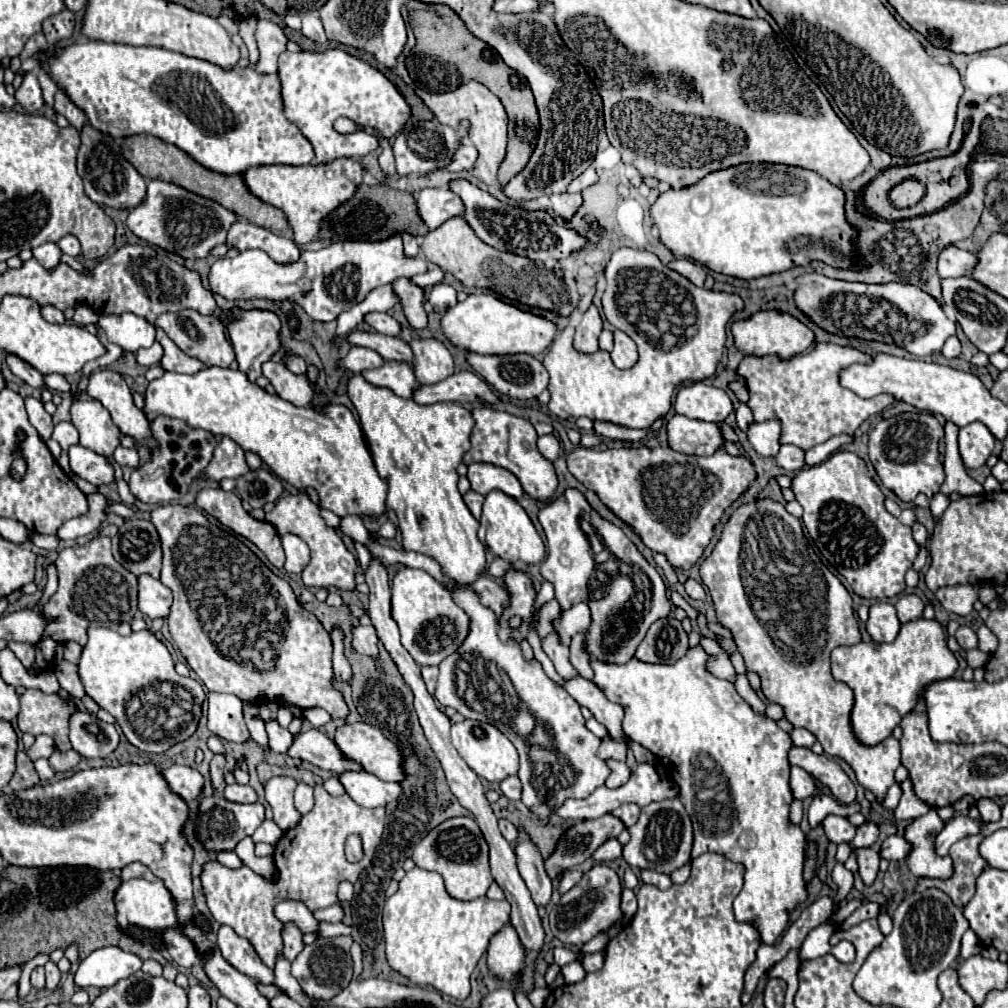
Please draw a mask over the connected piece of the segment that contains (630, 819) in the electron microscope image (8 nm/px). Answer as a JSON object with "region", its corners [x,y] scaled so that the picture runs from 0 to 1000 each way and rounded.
{"region":[[[620,797],[620,799],[612,801],[612,803],[608,805],[608,809],[610,809],[612,813],[616,813],[616,814],[620,816],[620,820],[626,820],[626,818],[632,814],[634,805],[636,805],[634,799],[630,799],[630,797]]]}

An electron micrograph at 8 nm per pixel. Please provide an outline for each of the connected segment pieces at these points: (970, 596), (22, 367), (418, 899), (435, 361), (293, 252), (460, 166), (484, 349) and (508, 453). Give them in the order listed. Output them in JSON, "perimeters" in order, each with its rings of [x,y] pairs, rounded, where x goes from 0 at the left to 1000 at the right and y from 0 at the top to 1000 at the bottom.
{"perimeters":[[[[949,580],[949,582],[934,582],[928,586],[928,592],[936,600],[938,606],[947,610],[961,610],[965,606],[965,598],[969,596],[969,580]]],[[[7,352],[7,362],[9,366],[13,368],[13,372],[17,372],[19,376],[23,376],[25,380],[29,380],[31,384],[39,384],[39,386],[45,386],[45,380],[41,380],[41,376],[45,376],[37,366],[33,366],[29,360],[21,358],[19,354],[15,352]]],[[[410,860],[396,874],[396,882],[382,894],[380,900],[380,924],[382,924],[382,944],[386,957],[402,967],[406,973],[416,977],[430,977],[438,985],[461,991],[465,987],[465,967],[471,961],[477,947],[483,943],[485,932],[505,914],[505,896],[503,894],[487,894],[483,890],[475,890],[471,894],[455,894],[449,892],[439,878],[438,868],[432,864],[422,864],[418,860]]],[[[414,336],[408,340],[408,346],[412,350],[408,362],[418,380],[430,382],[449,372],[449,354],[438,338]]],[[[237,217],[227,227],[225,243],[235,245],[239,249],[259,247],[275,261],[289,261],[297,257],[297,245],[289,235],[271,231],[269,227],[263,227],[263,225],[255,225],[241,217]]],[[[459,138],[457,140],[457,146],[453,146],[453,154],[449,154],[449,162],[445,162],[445,170],[467,170],[469,168],[469,162],[471,162],[471,156],[473,156],[473,148],[467,140]]],[[[471,291],[447,305],[438,316],[441,332],[453,342],[479,352],[509,352],[509,350],[539,350],[553,332],[553,322],[547,316],[519,309],[489,291]]],[[[471,404],[467,406],[471,416],[471,424],[467,428],[467,445],[461,449],[461,461],[467,459],[489,459],[503,467],[507,467],[519,481],[519,487],[525,489],[529,495],[543,497],[547,495],[553,483],[553,471],[547,461],[535,447],[533,447],[533,430],[529,422],[513,412],[503,408],[487,406],[487,404]]]]}

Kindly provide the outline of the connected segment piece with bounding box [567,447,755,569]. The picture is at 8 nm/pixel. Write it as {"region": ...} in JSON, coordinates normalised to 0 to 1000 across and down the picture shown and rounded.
{"region":[[[572,443],[564,449],[563,463],[570,475],[592,489],[598,501],[630,525],[642,545],[660,549],[670,564],[689,561],[717,507],[749,475],[749,465],[737,451],[727,453],[711,447],[705,453],[691,453],[672,449],[666,443],[600,447]]]}

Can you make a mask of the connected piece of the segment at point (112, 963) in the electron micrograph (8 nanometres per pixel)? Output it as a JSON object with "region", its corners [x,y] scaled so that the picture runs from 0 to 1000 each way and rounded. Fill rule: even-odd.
{"region":[[[100,939],[78,955],[78,961],[74,965],[74,977],[106,981],[118,971],[124,971],[138,963],[140,957],[142,953],[132,945],[126,945],[118,939]]]}

